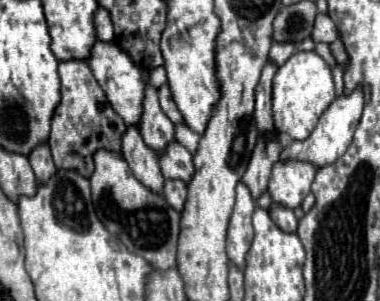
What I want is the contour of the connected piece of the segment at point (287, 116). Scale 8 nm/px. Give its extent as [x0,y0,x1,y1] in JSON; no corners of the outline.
[272,51,334,139]

